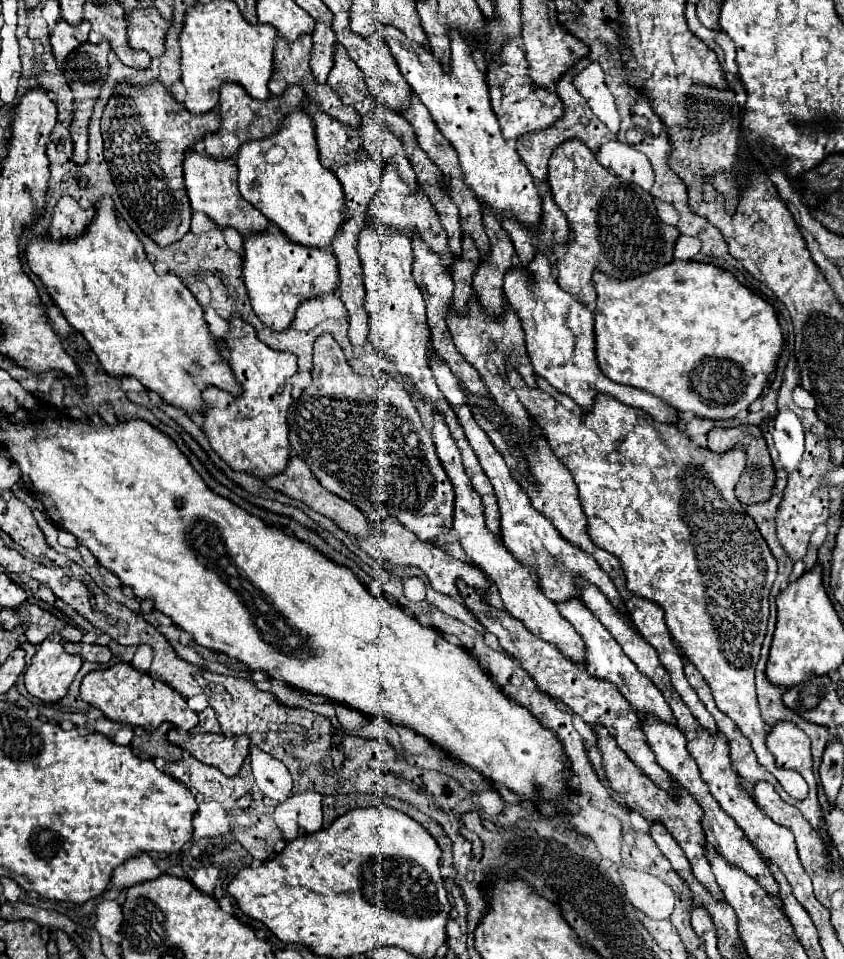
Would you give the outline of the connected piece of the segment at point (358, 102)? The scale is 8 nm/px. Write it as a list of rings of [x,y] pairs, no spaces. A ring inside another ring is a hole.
[[[338,42],[334,44],[334,66],[330,70],[328,84],[336,90],[342,104],[354,106],[358,114],[368,114],[368,110],[376,106],[374,96],[368,92],[364,84],[360,68],[356,68],[356,64],[348,60],[348,54]]]

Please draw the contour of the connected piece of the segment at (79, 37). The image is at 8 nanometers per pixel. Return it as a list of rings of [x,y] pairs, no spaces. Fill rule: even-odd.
[[[62,18],[56,22],[56,26],[50,34],[50,44],[52,44],[52,52],[54,52],[56,62],[58,62],[60,68],[64,68],[62,64],[64,64],[66,56],[76,46],[80,46],[80,42],[88,40],[88,30],[84,30],[84,28],[90,28],[90,24],[86,20],[82,20],[82,24],[78,24],[78,26],[72,26]],[[78,28],[82,28],[82,30],[78,30]]]

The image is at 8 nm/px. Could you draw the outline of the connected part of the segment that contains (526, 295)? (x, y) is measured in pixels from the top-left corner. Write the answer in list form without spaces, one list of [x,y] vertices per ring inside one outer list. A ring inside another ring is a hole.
[[[536,252],[534,260],[530,260],[526,266],[512,266],[504,274],[504,296],[522,320],[528,356],[536,374],[556,390],[570,396],[584,410],[588,410],[594,396],[602,392],[628,406],[642,408],[658,422],[678,424],[674,408],[670,408],[666,402],[644,390],[616,384],[602,374],[594,356],[594,314],[584,302],[578,300],[578,296],[558,286],[556,278],[552,276],[552,264],[544,252]]]

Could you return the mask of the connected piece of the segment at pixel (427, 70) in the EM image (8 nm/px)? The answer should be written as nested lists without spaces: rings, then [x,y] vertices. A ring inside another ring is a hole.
[[[384,24],[382,28],[378,28],[378,34],[390,46],[404,80],[420,96],[422,104],[430,110],[440,132],[456,148],[460,166],[464,170],[464,182],[474,190],[478,200],[492,206],[498,218],[502,214],[512,214],[520,222],[524,222],[524,226],[534,228],[540,220],[542,200],[534,186],[532,174],[516,152],[516,146],[512,146],[512,142],[506,140],[500,132],[498,118],[490,108],[486,76],[478,70],[472,58],[472,46],[466,44],[458,30],[450,28],[450,70],[444,70],[442,62],[434,58],[430,48],[410,42],[394,26]]]

